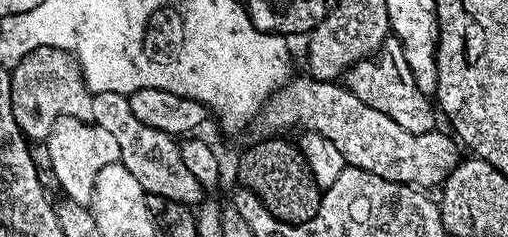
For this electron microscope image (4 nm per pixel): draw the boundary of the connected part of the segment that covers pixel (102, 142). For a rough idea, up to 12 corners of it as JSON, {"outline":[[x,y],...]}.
{"outline":[[62,119],[43,142],[68,200],[88,206],[119,142],[96,123]]}

